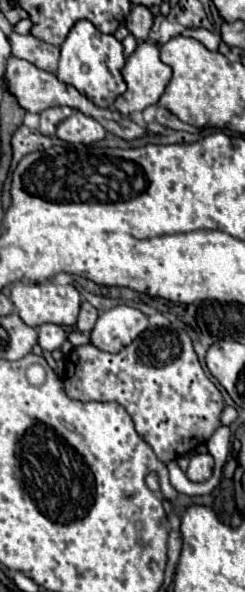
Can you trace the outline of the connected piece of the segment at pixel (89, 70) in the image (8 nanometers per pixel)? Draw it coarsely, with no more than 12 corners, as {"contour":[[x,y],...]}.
{"contour":[[79,20],[61,44],[59,80],[95,106],[125,92],[123,46]]}

